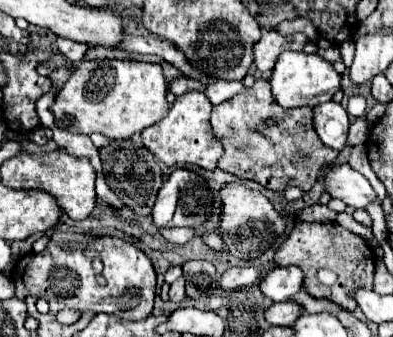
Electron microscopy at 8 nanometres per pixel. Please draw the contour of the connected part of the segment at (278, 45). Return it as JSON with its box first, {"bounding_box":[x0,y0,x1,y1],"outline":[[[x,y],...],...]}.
{"bounding_box":[255,31,307,71],"outline":[[[263,31],[261,39],[255,43],[255,67],[259,71],[271,71],[277,57],[283,51],[301,51],[307,43],[307,37],[303,33],[295,33],[291,37],[283,37],[275,31]]]}

